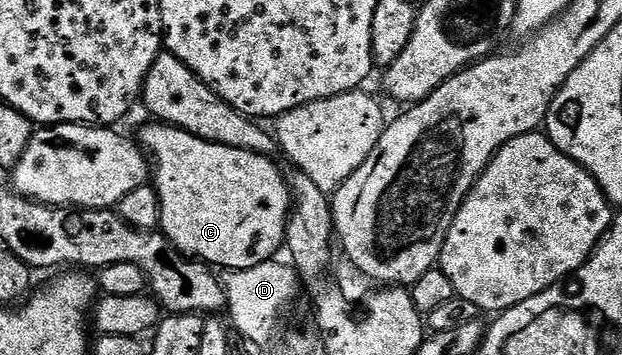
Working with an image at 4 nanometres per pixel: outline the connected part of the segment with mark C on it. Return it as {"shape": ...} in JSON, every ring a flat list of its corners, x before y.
{"shape":[[151,125,155,126,144,128,141,142,153,159,153,185,159,192,161,230,167,239,186,257,197,258,223,272,254,268,274,259,278,250,284,249,287,220,293,209,293,191,274,162,276,159,252,150,206,142,175,126]]}

